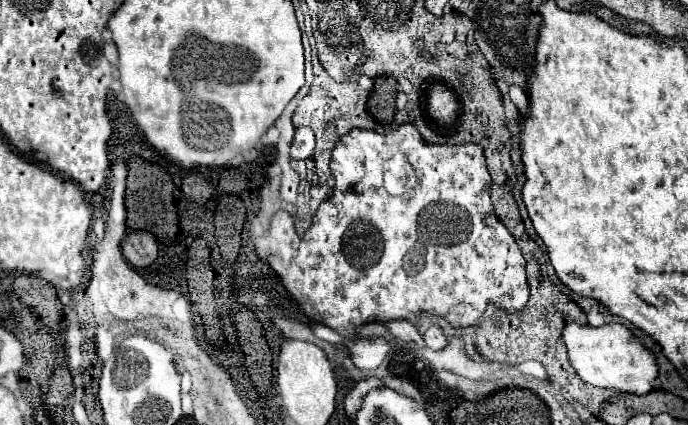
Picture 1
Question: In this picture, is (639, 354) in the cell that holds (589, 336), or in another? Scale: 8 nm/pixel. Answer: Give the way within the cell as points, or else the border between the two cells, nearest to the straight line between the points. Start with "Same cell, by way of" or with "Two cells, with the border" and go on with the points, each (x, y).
Same cell, by way of (616, 339)

